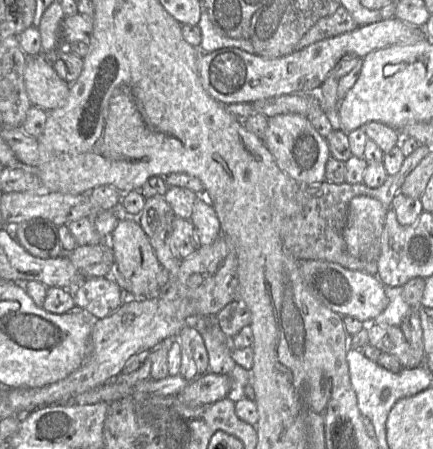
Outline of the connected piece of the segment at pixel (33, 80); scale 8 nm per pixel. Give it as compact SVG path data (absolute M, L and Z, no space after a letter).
M45 54L28 57L24 82L32 106L45 111L63 105L70 90L70 83L56 73Z

